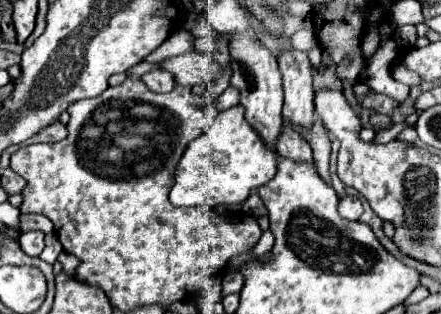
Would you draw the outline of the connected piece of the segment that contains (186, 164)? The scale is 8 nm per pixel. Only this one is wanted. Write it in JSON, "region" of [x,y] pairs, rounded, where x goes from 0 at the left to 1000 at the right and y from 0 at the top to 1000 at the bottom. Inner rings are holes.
{"region":[[[531,338],[499,357],[485,395],[435,446],[404,516],[399,580],[385,605],[395,656],[494,656],[544,650],[626,554],[626,497],[603,484],[590,433],[553,376],[553,344]]]}

